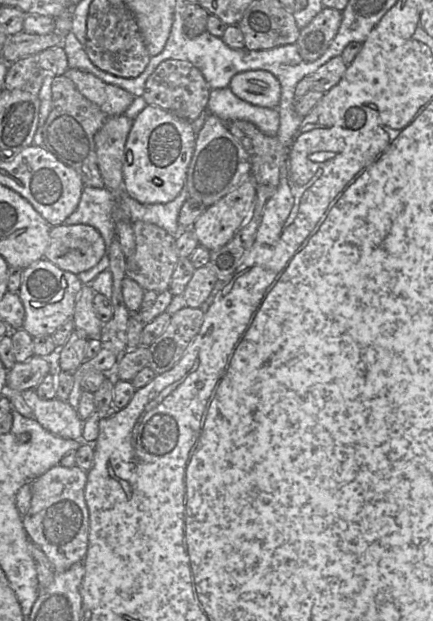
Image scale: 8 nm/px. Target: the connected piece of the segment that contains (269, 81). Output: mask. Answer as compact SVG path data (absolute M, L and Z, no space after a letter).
M253 70L238 73L232 77L229 88L238 98L254 106L276 109L280 103L280 83L268 71Z

